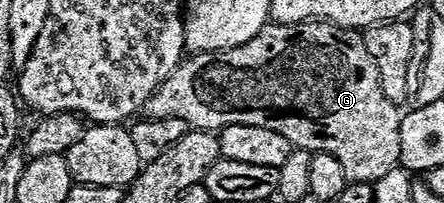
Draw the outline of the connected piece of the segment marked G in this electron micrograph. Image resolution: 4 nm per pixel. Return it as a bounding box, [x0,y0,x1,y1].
[146,20,401,184]

